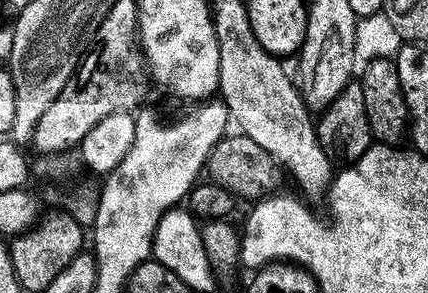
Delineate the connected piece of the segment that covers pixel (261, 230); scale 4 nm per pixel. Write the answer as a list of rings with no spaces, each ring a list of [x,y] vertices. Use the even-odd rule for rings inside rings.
[[[274,193],[256,203],[245,222],[245,230],[240,231],[241,259],[252,268],[260,268],[271,262],[290,261],[306,268],[313,262],[313,230],[309,227],[309,210],[300,197],[292,198],[289,194]]]

